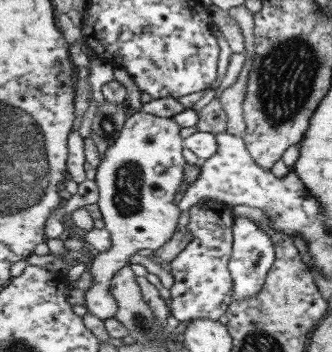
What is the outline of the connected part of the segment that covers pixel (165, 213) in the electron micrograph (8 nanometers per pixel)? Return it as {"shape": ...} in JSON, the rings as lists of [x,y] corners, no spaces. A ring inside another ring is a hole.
{"shape":[[[137,111],[125,119],[117,137],[105,148],[95,168],[93,181],[98,195],[95,203],[108,231],[111,247],[91,257],[87,272],[92,284],[84,291],[83,307],[99,320],[116,316],[116,301],[109,293],[109,282],[114,274],[129,264],[128,258],[137,250],[148,248],[155,251],[176,232],[180,212],[174,204],[174,196],[183,183],[185,163],[180,153],[184,146],[179,128],[171,118]]]}

